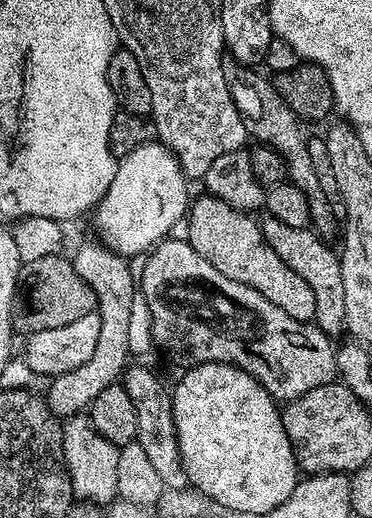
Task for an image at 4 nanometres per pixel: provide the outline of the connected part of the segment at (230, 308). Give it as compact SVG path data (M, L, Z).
M164 239L146 254L143 265L143 277L138 278L137 289L141 301L147 304L147 313L151 316L151 337L167 353L172 353L179 361L187 361L188 366L205 363L225 363L243 369L276 402L286 403L313 391L313 387L330 385L336 380L339 364L335 361L337 352L332 338L322 333L312 322L298 321L285 315L281 307L273 307L265 295L221 275L213 263L201 259L188 241Z

